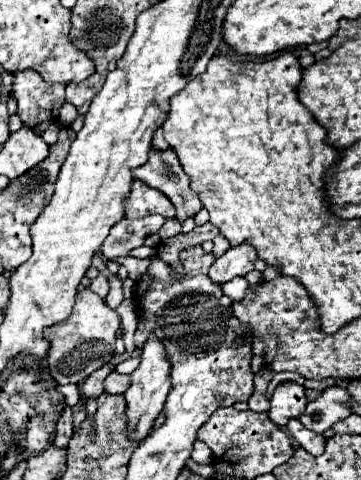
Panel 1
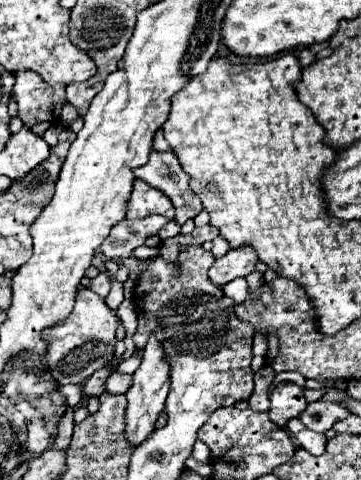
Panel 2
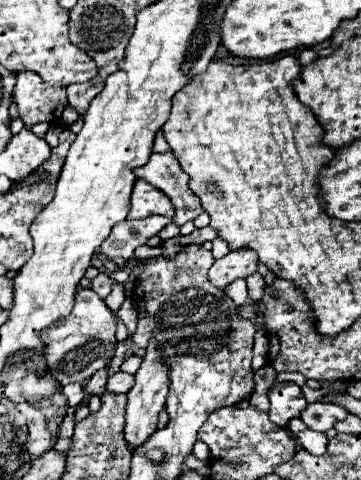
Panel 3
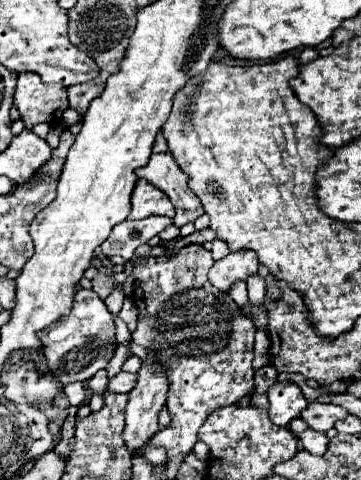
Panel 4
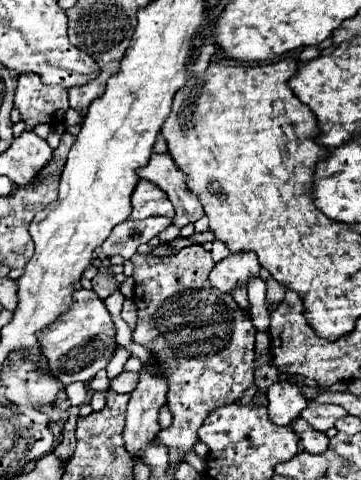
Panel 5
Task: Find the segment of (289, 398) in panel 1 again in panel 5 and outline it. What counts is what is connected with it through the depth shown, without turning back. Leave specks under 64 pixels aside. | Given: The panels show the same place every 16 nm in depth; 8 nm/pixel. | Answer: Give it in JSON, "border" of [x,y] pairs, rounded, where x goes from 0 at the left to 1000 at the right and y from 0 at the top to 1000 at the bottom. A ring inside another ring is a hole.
{"border":[[[765,796],[742,808],[742,871],[770,888],[792,888],[825,871],[848,842],[853,833],[820,800]]]}

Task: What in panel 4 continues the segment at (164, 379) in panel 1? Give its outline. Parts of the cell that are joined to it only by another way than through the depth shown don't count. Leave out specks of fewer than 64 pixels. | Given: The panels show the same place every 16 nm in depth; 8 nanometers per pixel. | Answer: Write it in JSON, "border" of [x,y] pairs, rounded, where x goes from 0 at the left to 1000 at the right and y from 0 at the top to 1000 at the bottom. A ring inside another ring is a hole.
{"border":[[[416,729],[410,750],[393,758],[388,775],[382,775],[382,796],[377,808],[355,821],[355,846],[349,846],[349,892],[343,892],[343,921],[355,925],[355,938],[366,938],[366,946],[388,942],[388,933],[399,933],[399,925],[410,925],[410,917],[421,917],[421,908],[443,896],[438,892],[438,858],[449,854],[449,846],[460,842],[460,817],[465,817],[465,788],[460,775],[438,750],[438,738],[427,729]]]}

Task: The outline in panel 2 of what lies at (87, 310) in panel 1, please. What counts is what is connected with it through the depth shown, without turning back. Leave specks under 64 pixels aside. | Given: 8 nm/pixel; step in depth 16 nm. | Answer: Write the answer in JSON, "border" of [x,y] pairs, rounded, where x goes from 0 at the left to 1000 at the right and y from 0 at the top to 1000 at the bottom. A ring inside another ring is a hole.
{"border":[[[249,600],[216,604],[199,654],[166,675],[150,675],[144,683],[122,688],[122,713],[133,717],[127,750],[144,788],[161,800],[194,800],[194,796],[227,800],[266,771],[288,767],[316,742],[321,683],[327,683],[327,658],[316,654],[316,646],[305,646],[294,629],[277,617],[266,617],[266,608],[255,608]]]}

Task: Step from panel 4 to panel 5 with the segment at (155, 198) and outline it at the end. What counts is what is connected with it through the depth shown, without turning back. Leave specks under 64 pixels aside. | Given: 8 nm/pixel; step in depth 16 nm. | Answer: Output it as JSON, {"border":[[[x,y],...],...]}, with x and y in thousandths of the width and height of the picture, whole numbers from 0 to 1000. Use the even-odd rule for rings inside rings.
{"border":[[[388,375],[371,404],[366,404],[366,458],[393,458],[410,450],[482,450],[482,433],[476,421],[465,417],[465,408],[454,400],[443,400],[443,392],[432,392],[432,383],[410,379],[410,375]]]}

